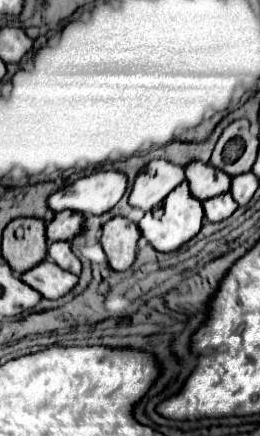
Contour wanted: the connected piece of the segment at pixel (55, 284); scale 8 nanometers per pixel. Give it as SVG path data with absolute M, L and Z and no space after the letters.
M46 259L34 269L22 273L22 281L38 289L44 299L58 299L76 287L78 275L60 269L60 265L54 265L54 261Z

